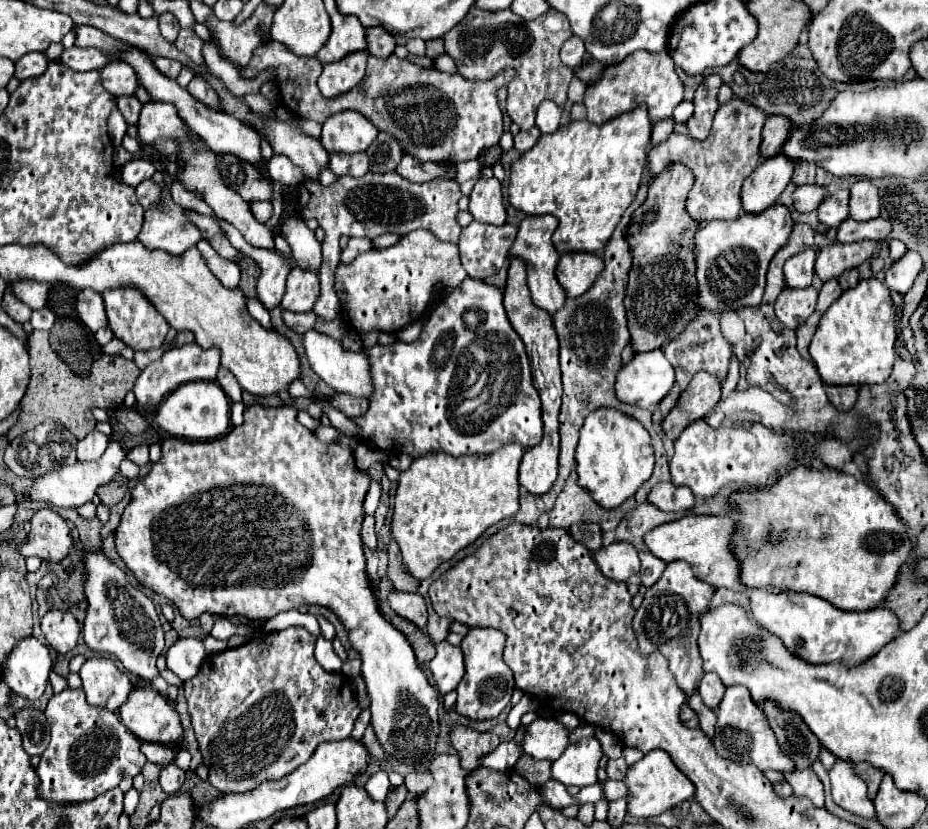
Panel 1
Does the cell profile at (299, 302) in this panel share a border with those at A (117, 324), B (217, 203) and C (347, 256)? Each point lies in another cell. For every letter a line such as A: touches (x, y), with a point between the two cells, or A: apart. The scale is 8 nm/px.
A: apart
B: apart
C: apart

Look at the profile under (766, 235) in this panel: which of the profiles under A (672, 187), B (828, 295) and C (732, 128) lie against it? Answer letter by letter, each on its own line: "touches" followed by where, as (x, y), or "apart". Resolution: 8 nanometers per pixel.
A: touches (695, 268)
B: apart
C: touches (723, 219)

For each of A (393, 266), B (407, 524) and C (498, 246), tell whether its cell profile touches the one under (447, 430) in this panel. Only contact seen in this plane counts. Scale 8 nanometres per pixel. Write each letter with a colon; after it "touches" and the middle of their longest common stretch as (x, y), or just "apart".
A: touches (458, 284)
B: touches (472, 454)
C: touches (475, 278)

